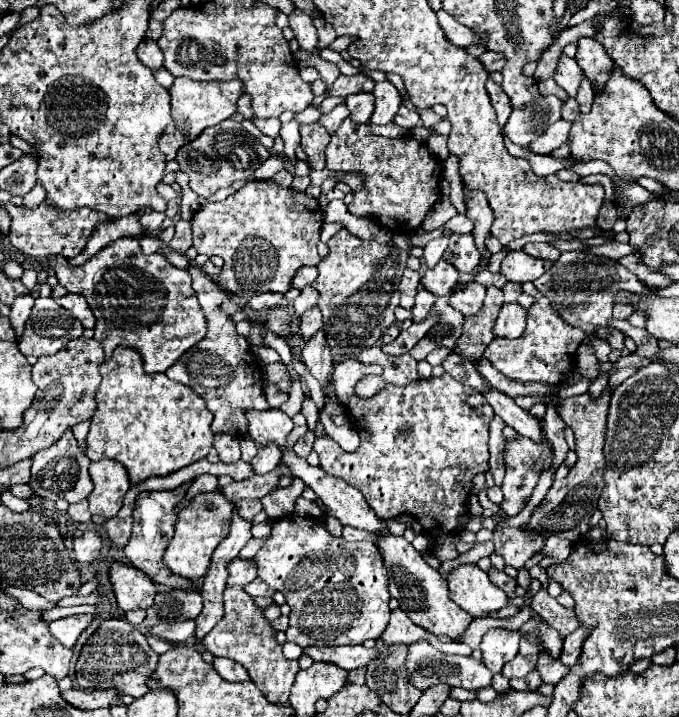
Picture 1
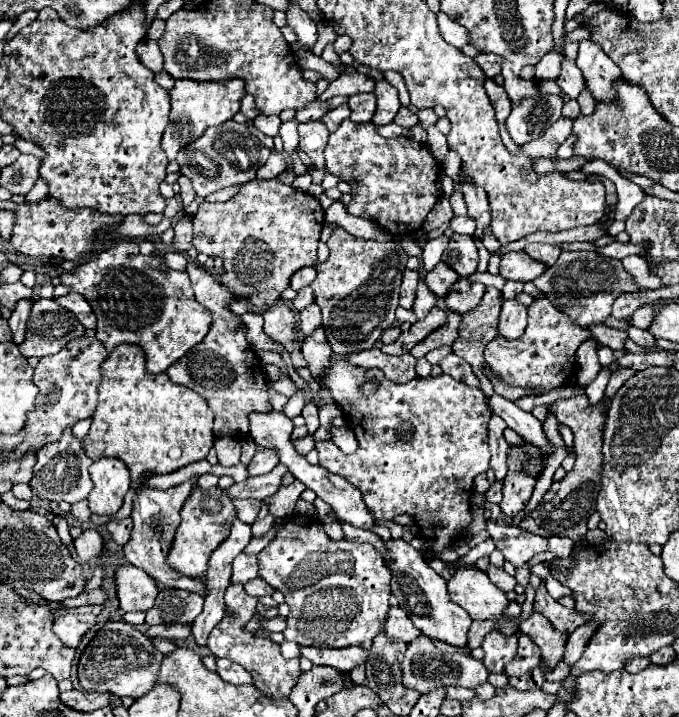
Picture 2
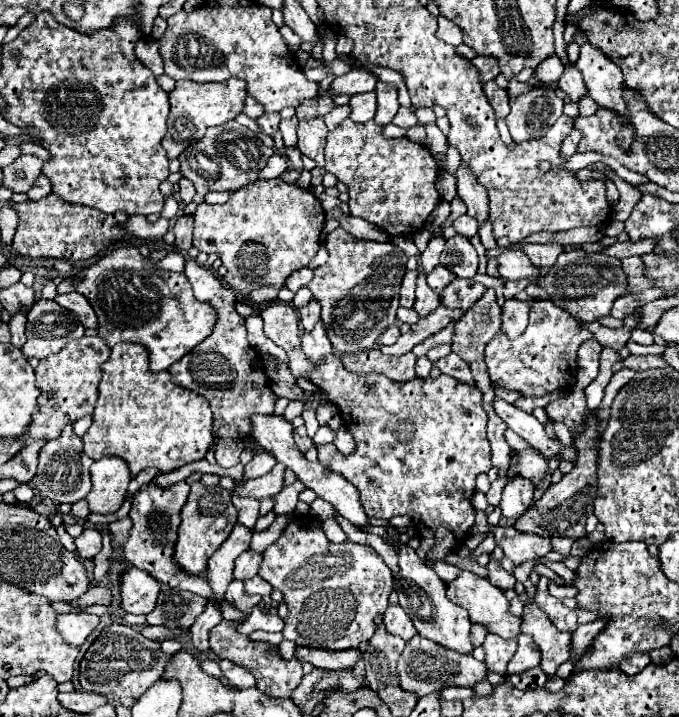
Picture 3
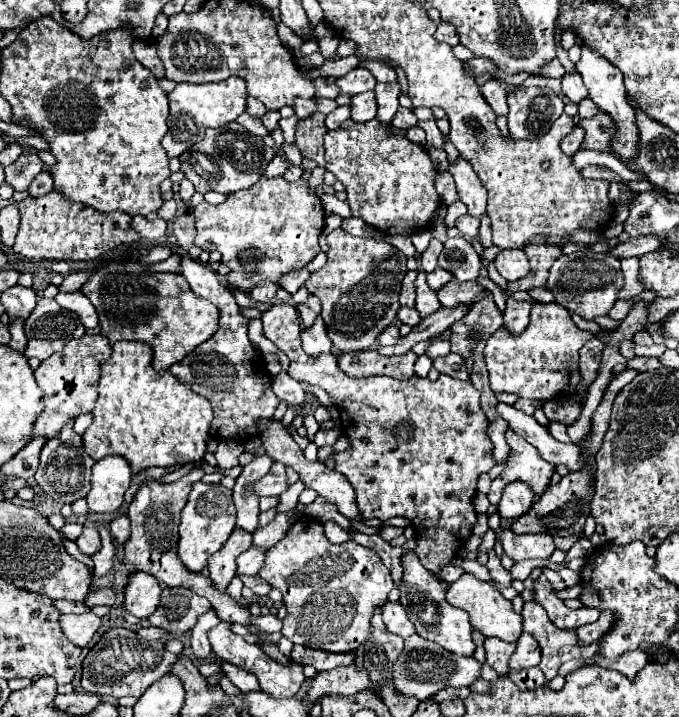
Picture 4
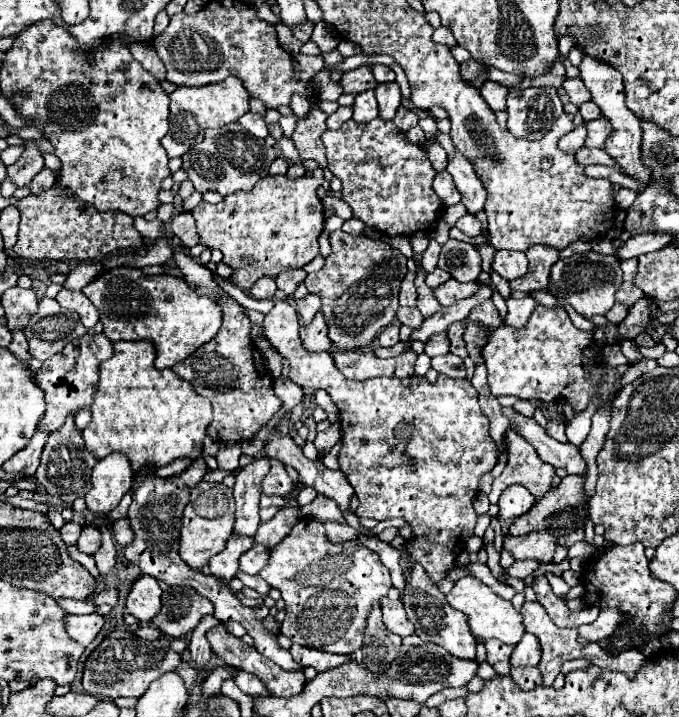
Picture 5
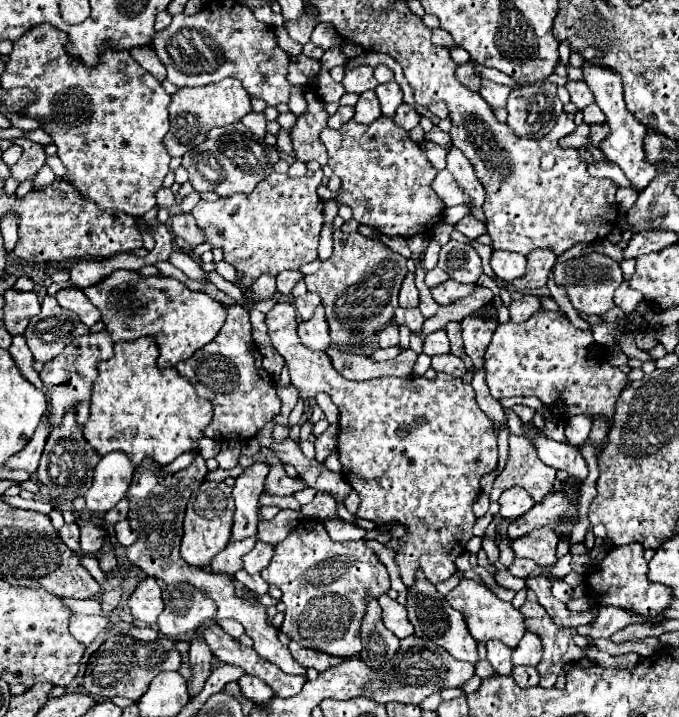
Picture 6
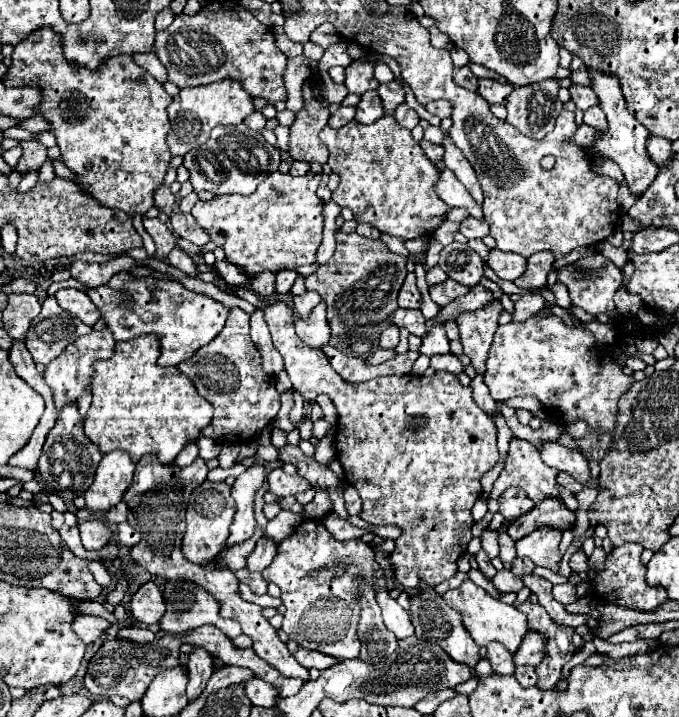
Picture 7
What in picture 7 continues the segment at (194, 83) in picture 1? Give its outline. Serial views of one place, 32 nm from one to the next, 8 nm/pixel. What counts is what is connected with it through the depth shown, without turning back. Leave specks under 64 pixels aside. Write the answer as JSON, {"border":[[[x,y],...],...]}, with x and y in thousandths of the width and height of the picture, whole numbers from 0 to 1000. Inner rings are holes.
{"border":[[[333,109],[327,114],[315,114],[306,120],[289,120],[289,123],[271,123],[247,148],[250,162],[250,184],[244,190],[247,206],[253,218],[271,218],[283,206],[292,206],[300,201],[309,190],[309,181],[315,176],[333,176],[333,173],[353,173],[365,159],[374,156],[371,134],[356,123],[353,114]]]}

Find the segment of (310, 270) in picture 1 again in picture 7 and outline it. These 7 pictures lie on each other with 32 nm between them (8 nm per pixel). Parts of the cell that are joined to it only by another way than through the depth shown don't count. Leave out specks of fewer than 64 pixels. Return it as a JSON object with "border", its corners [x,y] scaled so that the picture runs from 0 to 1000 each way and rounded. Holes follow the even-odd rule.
{"border":[[[433,377],[409,379],[409,382],[406,382],[406,407],[409,407],[409,410],[424,410],[439,385],[442,385],[442,382],[433,379]]]}

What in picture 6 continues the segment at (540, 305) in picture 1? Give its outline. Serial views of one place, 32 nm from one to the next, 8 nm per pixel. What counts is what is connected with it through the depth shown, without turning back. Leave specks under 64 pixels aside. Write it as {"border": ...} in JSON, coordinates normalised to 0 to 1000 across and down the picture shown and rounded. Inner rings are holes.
{"border":[[[795,430],[769,455],[736,452],[713,494],[722,550],[730,558],[745,552],[789,552],[801,563],[834,563],[842,580],[887,577],[895,580],[898,589],[904,561],[922,538],[922,522],[916,522],[907,510],[898,510],[890,499],[881,499],[881,505],[863,499],[872,483],[872,463],[845,457],[831,435]]]}

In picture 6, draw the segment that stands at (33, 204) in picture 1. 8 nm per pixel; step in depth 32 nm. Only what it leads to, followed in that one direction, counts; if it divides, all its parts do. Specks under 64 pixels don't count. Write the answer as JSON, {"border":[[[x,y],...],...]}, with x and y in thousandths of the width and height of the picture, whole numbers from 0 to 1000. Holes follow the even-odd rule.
{"border":[[[62,232],[62,237],[59,237],[59,240],[53,243],[53,248],[50,248],[50,265],[62,265],[62,262],[74,259],[80,251],[82,251],[80,240],[77,240],[71,232]]]}

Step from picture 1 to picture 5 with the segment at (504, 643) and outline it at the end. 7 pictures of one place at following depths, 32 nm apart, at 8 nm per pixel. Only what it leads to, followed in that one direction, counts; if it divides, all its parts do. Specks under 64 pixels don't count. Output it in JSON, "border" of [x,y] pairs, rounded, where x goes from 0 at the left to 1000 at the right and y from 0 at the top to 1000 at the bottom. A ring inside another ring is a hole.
{"border":[[[725,890],[713,895],[716,909],[719,909],[719,926],[736,940],[745,943],[751,937],[751,912],[757,909],[757,901],[751,898],[739,898],[736,893]]]}

